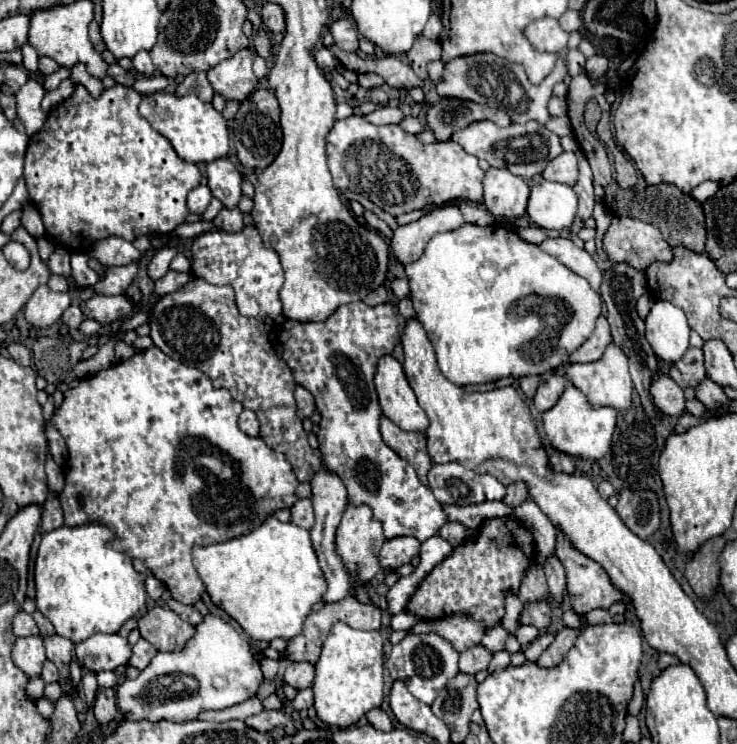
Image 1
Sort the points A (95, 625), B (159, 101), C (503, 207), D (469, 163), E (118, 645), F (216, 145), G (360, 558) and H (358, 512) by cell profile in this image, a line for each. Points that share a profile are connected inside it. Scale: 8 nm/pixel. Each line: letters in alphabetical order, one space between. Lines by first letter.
A
B F
C
D
E
G H

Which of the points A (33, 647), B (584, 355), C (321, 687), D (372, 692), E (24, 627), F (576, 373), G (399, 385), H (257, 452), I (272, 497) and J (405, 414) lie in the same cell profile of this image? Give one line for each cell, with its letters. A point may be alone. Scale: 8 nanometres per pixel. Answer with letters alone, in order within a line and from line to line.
A
B
C D
E
F
G J
H I

